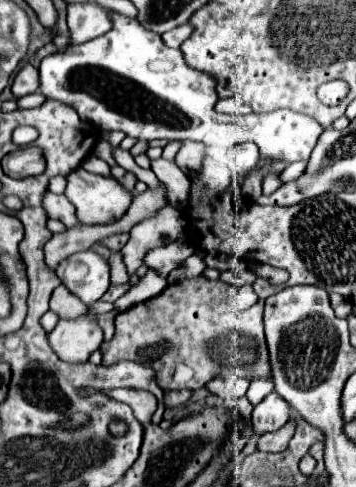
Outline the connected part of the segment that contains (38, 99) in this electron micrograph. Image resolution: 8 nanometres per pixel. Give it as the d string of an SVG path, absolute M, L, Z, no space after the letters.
M34 92L34 94L28 94L28 96L20 98L20 100L18 100L18 106L20 106L20 108L38 108L38 106L42 106L44 102L46 102L46 96Z

